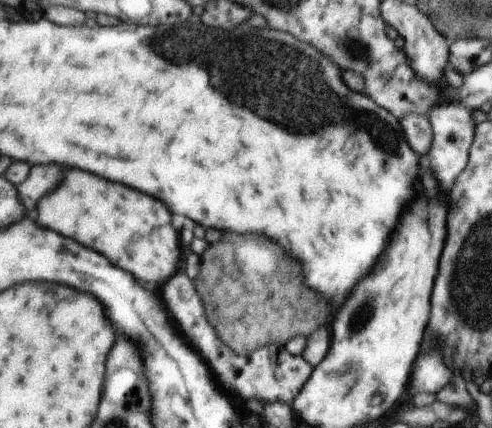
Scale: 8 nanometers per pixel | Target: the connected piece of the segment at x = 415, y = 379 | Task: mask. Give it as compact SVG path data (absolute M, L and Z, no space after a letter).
M435 349L431 355L427 353L419 357L411 377L411 391L437 393L451 381L453 381L453 371L443 363L443 357L439 357L439 349Z

